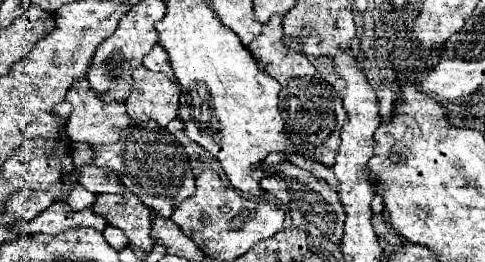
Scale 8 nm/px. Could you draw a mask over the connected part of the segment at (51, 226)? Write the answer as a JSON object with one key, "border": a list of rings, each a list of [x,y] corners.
{"border":[[[53,203],[35,219],[17,223],[17,231],[21,235],[33,235],[33,233],[57,235],[67,229],[81,229],[81,227],[93,227],[97,231],[105,231],[107,221],[101,215],[93,213],[91,209],[71,211],[67,203]]]}

